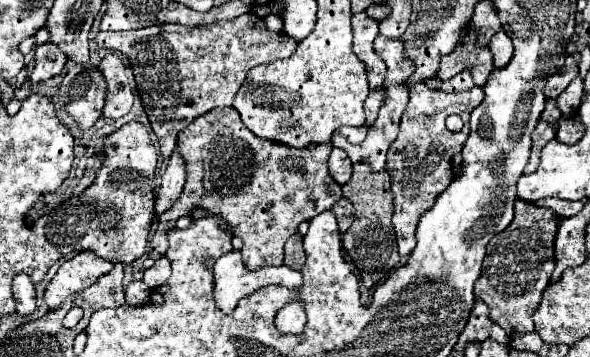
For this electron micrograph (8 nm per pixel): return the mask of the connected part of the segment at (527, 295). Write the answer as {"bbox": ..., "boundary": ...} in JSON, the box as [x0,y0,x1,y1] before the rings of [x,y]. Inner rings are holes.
{"bbox":[475,198,559,338],"boundary":[[[517,198],[513,222],[487,244],[483,272],[475,282],[475,298],[487,304],[489,320],[505,328],[509,338],[521,338],[529,332],[531,312],[541,300],[541,292],[549,284],[555,268],[553,240],[557,226],[559,216],[553,210],[533,206],[533,202],[529,204]],[[539,268],[549,268],[549,272]]]}

